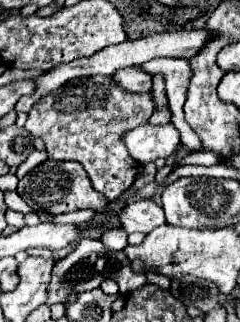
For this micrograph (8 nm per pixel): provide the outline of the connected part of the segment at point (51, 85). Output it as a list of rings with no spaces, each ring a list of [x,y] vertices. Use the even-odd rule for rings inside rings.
[[[192,30],[192,32],[162,32],[162,34],[152,34],[146,36],[142,40],[130,40],[130,42],[122,42],[122,44],[114,44],[114,46],[106,46],[102,48],[98,54],[88,56],[88,58],[80,58],[62,66],[56,66],[54,70],[48,70],[46,74],[42,74],[36,84],[36,92],[32,96],[22,96],[16,104],[16,112],[28,112],[30,106],[34,106],[34,102],[38,102],[38,98],[46,96],[50,90],[58,90],[58,86],[62,86],[64,82],[68,82],[70,78],[82,78],[82,76],[90,76],[90,74],[106,74],[112,76],[116,70],[126,68],[126,66],[140,66],[148,60],[154,58],[192,58],[194,54],[198,54],[198,50],[202,50],[202,46],[210,40],[210,32],[208,30]]]

